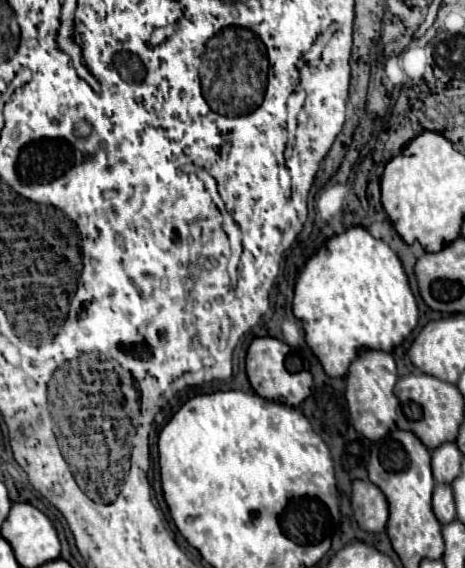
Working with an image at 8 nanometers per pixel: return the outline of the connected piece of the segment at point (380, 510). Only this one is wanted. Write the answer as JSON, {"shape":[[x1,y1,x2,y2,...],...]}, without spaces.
{"shape":[[353,480,351,492,353,516,361,530,383,532,387,524,387,500,383,492,369,480]]}

